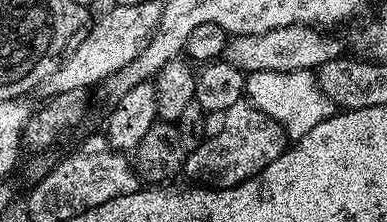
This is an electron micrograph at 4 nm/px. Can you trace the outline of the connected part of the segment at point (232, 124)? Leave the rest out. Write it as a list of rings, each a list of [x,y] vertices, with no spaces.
[[[243,101],[235,104],[228,108],[224,114],[225,122],[220,134],[205,138],[202,144],[185,156],[183,176],[186,175],[192,180],[189,182],[203,188],[230,189],[240,185],[247,178],[264,170],[278,155],[284,153],[288,145],[288,136],[280,124],[263,112],[257,111],[249,102]]]

